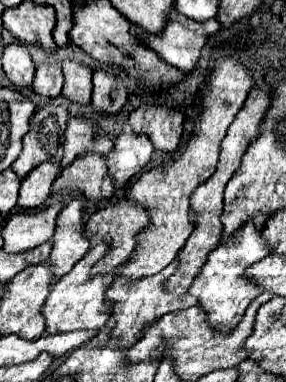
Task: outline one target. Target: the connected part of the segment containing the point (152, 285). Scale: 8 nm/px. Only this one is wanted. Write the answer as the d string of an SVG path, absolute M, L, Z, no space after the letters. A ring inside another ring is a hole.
M175 258L167 268L163 268L159 274L153 274L153 276L145 276L145 278L137 278L137 280L129 280L127 276L117 276L111 284L111 288L107 290L107 300L113 302L113 308L111 308L111 314L115 316L117 324L113 328L113 334L111 338L115 338L115 342L127 342L127 346L131 346L133 342L137 342L139 338L139 330L143 328L145 322L153 322L157 318L161 318L163 314L167 312L175 312L175 310L183 310L183 308L189 308L195 304L195 298L191 298L191 294L171 294L165 290L165 282L167 278L175 272L179 264L179 258Z

